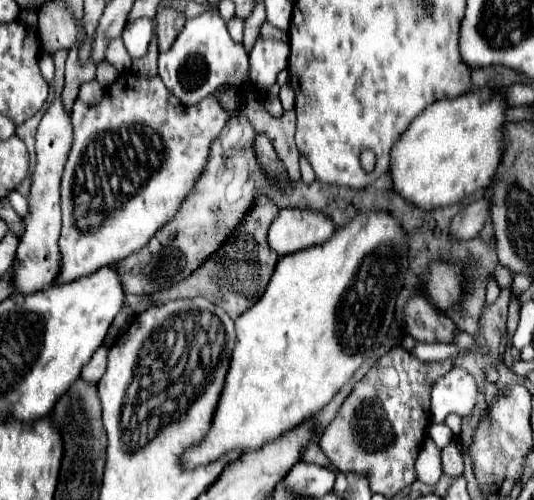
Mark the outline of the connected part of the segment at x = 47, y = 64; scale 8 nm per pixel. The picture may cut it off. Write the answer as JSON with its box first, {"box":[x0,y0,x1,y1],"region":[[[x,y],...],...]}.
{"box":[37,53,53,81],"region":[[[41,53],[37,63],[39,63],[39,71],[45,77],[45,81],[51,81],[53,79],[53,59],[51,59],[51,55],[49,53]]]}

